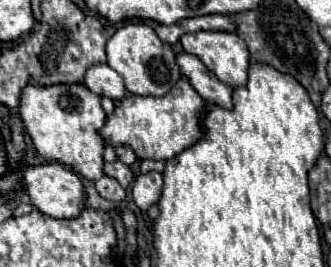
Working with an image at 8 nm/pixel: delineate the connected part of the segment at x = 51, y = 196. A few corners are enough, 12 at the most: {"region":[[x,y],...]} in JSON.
{"region":[[59,162],[23,166],[29,202],[51,218],[75,218],[83,184]]}

